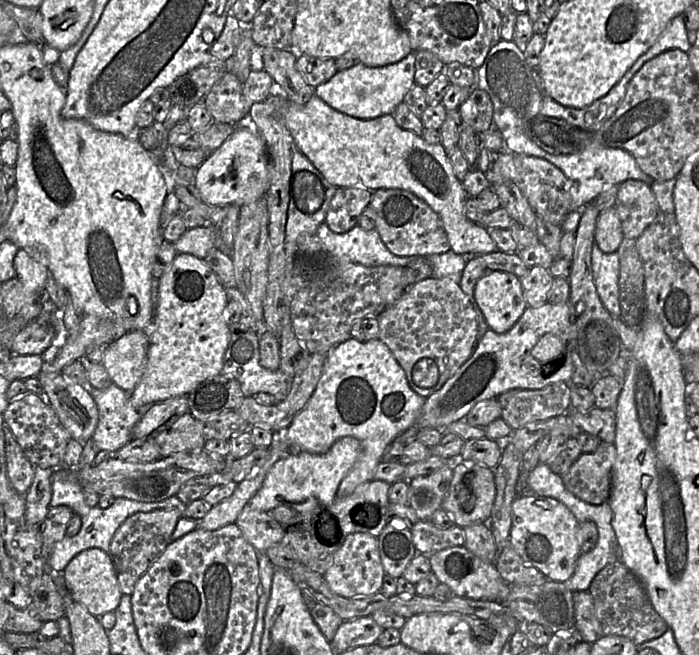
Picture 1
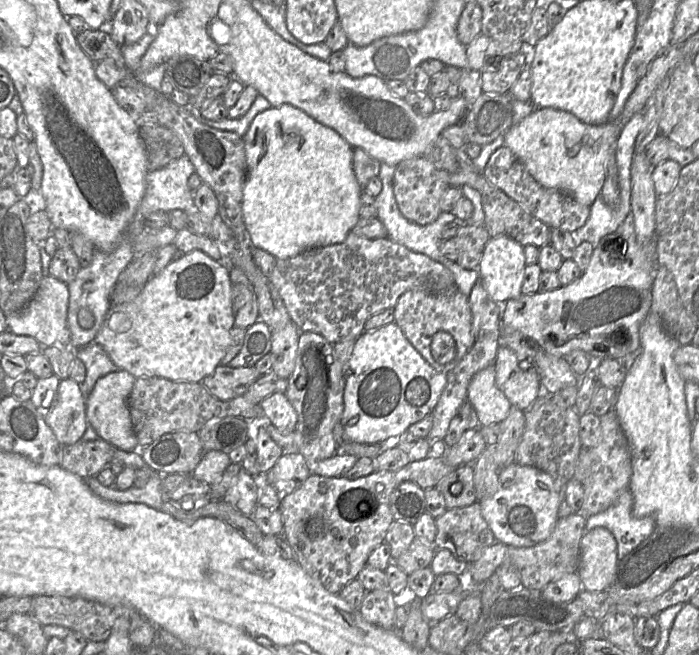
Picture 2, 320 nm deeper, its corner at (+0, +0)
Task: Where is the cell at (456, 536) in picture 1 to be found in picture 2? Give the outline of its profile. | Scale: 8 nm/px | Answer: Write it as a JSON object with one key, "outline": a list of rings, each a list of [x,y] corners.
{"outline":[[[479,502],[466,507],[447,509],[443,515],[435,518],[435,523],[437,532],[433,542],[434,547],[448,549],[459,561],[476,561],[483,551],[496,541],[481,513]]]}

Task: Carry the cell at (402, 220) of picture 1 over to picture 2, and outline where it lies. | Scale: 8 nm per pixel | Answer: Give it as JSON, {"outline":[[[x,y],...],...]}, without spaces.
{"outline":[[[423,156],[400,162],[395,169],[393,192],[401,214],[410,222],[427,225],[441,214],[440,201],[446,190],[451,187],[449,173],[437,169]]]}

